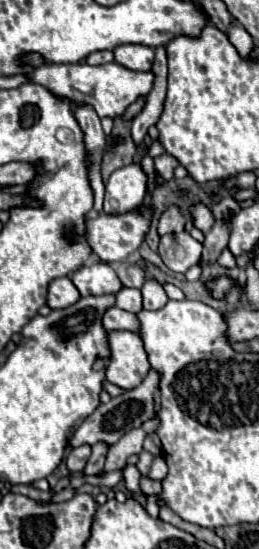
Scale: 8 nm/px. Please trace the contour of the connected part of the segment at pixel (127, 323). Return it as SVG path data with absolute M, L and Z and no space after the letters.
M111 306L103 314L103 326L105 330L133 330L135 332L135 314L125 312L117 306Z

